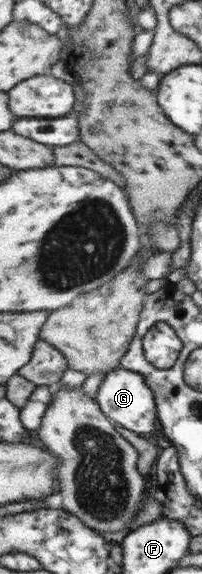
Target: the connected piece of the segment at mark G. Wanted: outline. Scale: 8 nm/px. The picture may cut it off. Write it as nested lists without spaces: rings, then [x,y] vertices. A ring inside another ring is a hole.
[[[120,366],[105,376],[97,391],[97,401],[101,410],[109,418],[124,428],[140,435],[151,436],[153,432],[162,431],[157,410],[157,397],[152,387],[146,382],[145,375]]]

